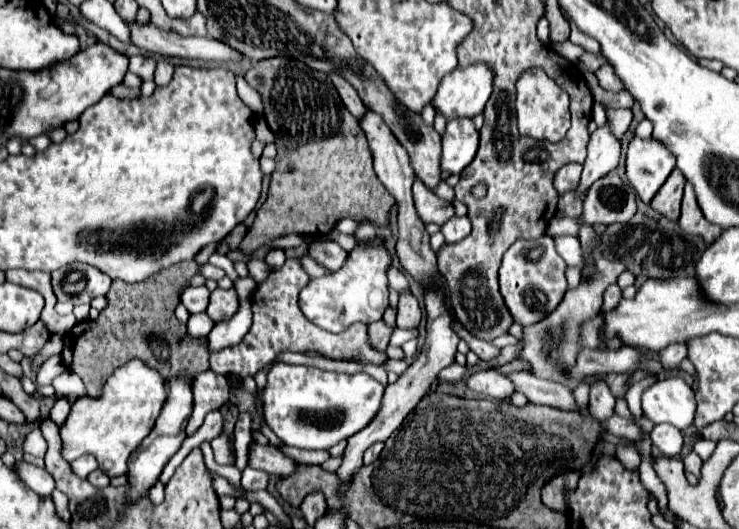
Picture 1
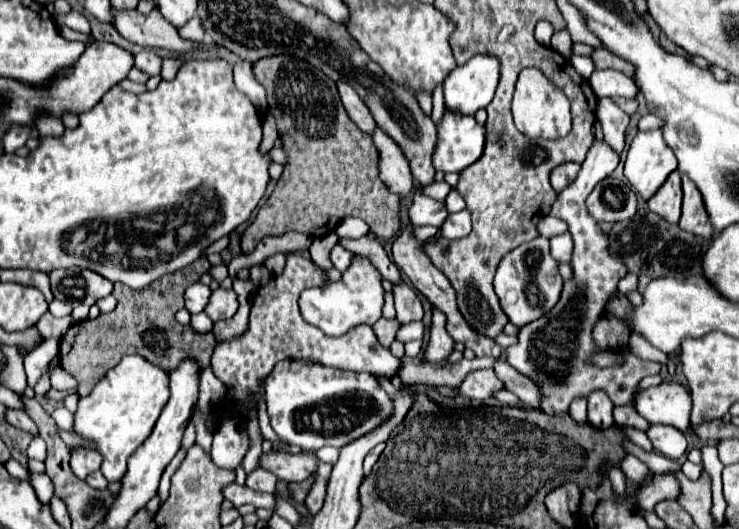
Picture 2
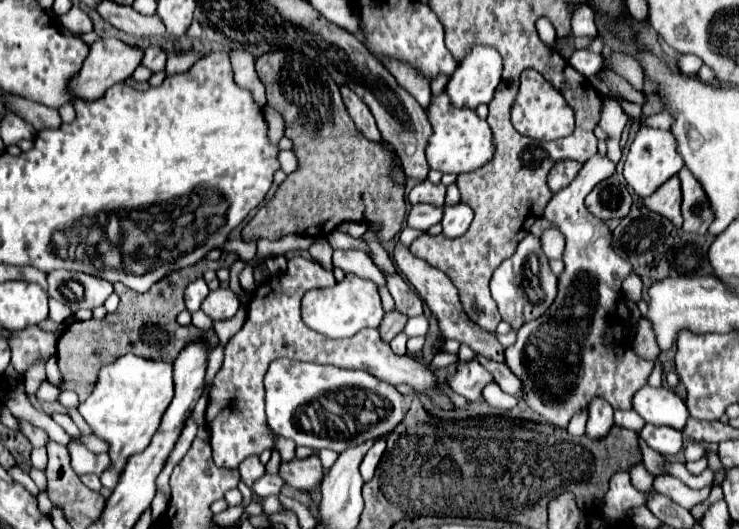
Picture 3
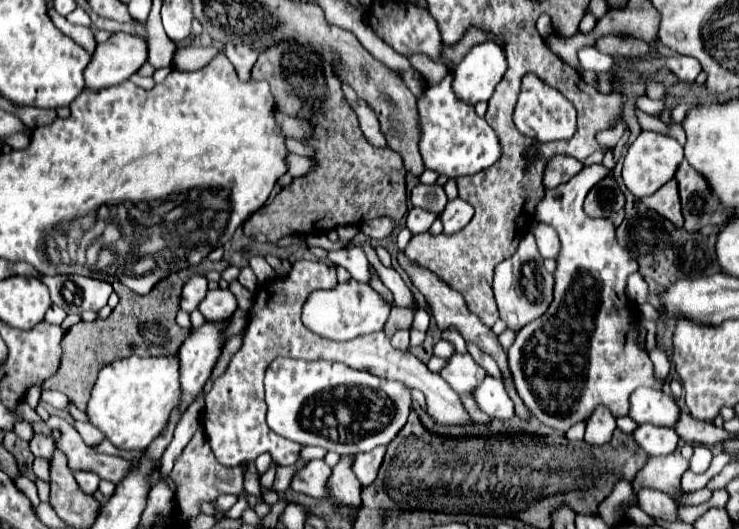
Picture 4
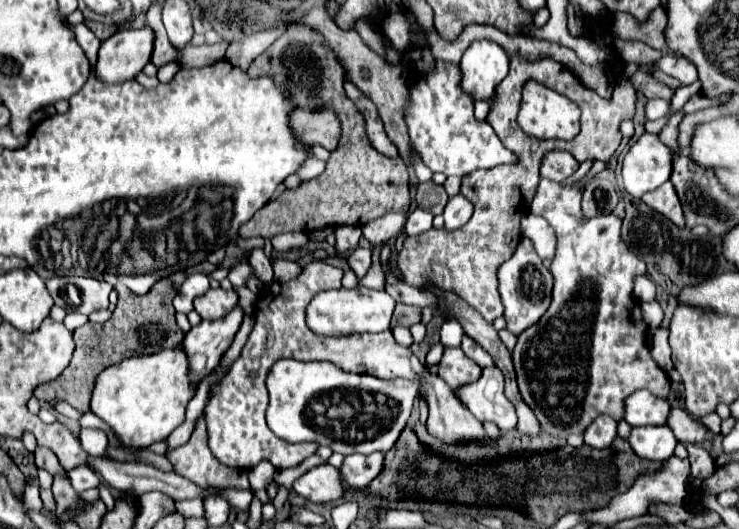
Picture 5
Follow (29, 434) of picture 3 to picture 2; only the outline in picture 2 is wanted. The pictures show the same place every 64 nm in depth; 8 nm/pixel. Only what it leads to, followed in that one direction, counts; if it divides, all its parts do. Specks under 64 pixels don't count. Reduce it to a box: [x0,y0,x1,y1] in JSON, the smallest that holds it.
[4,408,38,434]

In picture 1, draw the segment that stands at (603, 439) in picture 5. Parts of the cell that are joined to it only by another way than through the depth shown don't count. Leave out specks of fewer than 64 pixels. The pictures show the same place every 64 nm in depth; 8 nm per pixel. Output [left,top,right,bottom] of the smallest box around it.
[590,380,614,420]

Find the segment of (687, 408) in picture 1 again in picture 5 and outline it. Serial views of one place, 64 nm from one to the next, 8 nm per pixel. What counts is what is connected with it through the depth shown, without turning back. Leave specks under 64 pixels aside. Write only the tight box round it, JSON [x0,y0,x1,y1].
[624,390,670,426]

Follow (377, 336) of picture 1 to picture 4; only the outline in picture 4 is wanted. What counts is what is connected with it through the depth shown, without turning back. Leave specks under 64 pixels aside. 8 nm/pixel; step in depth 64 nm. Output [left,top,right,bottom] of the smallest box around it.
[384,306,414,338]

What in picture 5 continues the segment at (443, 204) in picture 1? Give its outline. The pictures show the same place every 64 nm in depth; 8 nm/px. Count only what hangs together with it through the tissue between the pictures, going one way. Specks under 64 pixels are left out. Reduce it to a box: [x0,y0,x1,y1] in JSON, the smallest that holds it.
[404,208,434,236]

